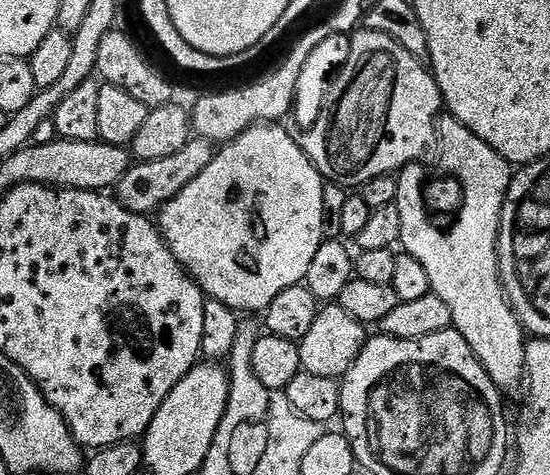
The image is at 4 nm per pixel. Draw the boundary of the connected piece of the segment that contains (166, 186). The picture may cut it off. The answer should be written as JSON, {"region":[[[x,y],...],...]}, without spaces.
{"region":[[[194,136],[185,144],[183,151],[167,155],[167,159],[130,164],[123,179],[115,187],[115,196],[124,209],[130,209],[133,213],[156,214],[164,209],[171,199],[175,199],[175,195],[179,195],[179,191],[183,191],[183,187],[187,187],[191,179],[199,179],[199,174],[207,168],[207,163],[211,163],[214,152],[214,142]]]}

